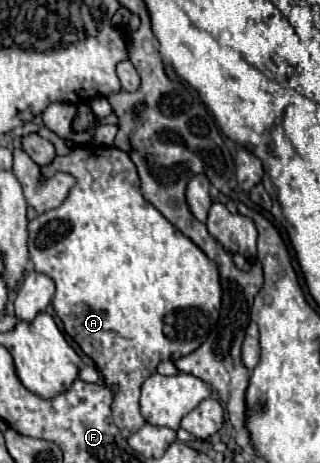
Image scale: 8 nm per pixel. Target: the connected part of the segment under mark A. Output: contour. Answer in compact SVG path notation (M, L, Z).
M78 145L68 155L56 155L42 171L66 171L76 177L76 185L60 207L28 223L30 259L38 273L54 279L54 311L62 319L64 331L92 357L104 383L114 387L114 423L124 437L130 437L146 423L138 407L140 385L156 373L160 361L178 361L196 351L216 323L222 297L218 267L142 197L136 167L122 149Z

